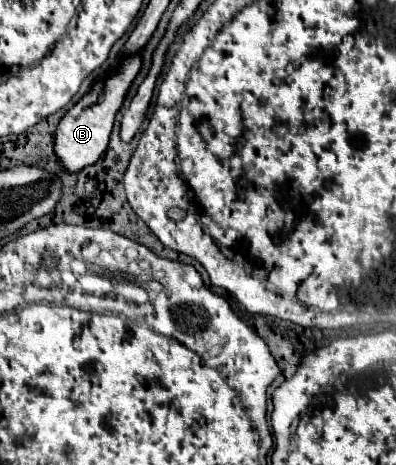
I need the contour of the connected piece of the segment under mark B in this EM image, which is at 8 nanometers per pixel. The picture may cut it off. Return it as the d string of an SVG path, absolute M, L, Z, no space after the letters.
M136 54L128 60L124 60L116 72L106 76L104 78L106 82L104 80L96 82L90 88L90 92L64 114L64 118L60 120L60 124L56 128L56 136L54 136L54 156L66 172L74 174L74 172L82 170L84 166L94 164L100 158L100 154L106 150L110 132L114 126L114 116L120 110L126 90L130 88L132 80L136 78L138 72L140 72L140 56Z

